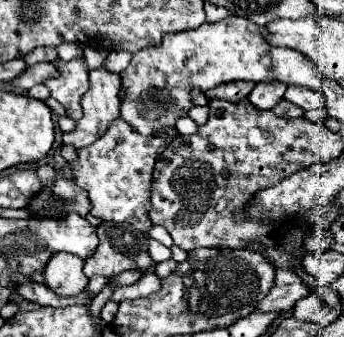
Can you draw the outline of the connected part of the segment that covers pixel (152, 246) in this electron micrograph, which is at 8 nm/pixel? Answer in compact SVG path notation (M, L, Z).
M149 239L149 255L151 255L151 259L153 259L155 263L167 261L167 259L171 257L171 249L167 249L165 245L161 245L161 243Z

